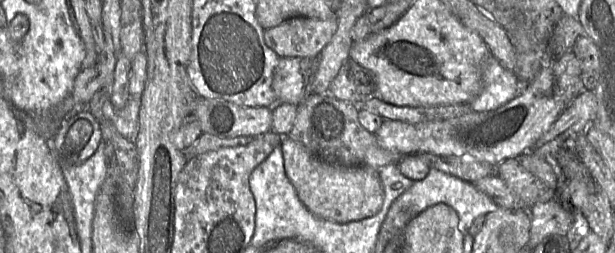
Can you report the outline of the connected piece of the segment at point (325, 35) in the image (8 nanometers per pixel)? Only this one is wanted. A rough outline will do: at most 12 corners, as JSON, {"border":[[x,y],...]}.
{"border":[[291,17],[264,31],[280,58],[317,60],[337,19]]}

